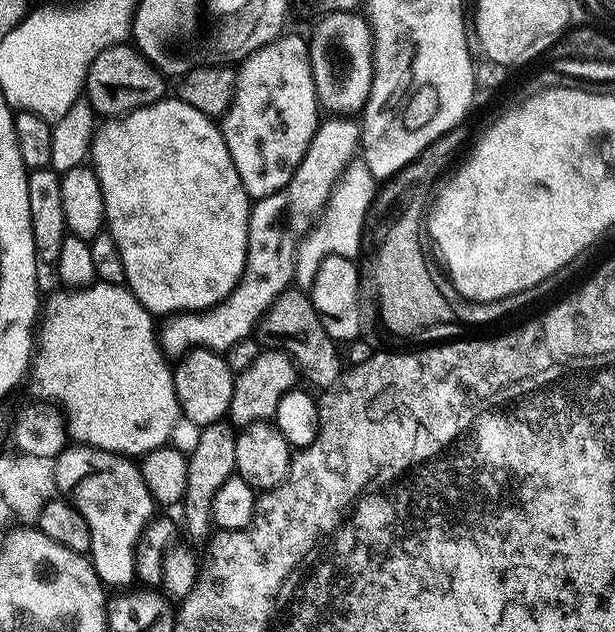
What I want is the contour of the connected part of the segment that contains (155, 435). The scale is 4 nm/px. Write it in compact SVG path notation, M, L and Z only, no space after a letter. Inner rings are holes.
M96 280L94 283L82 287L60 288L48 297L51 298L48 301L46 298L45 301L45 312L42 314L41 328L37 333L37 348L33 353L33 376L30 378L30 381L32 380L31 389L39 396L38 400L43 403L54 403L58 406L65 418L67 436L72 442L80 445L91 445L95 449L104 449L110 453L118 453L128 459L139 459L142 458L144 453L164 448L170 442L167 440L170 439L175 424L181 421L181 414L179 400L175 394L173 369L170 364L167 366L169 357L168 354L163 352L161 337L157 332L157 321L153 314L133 296L126 284L110 285L104 281Z

